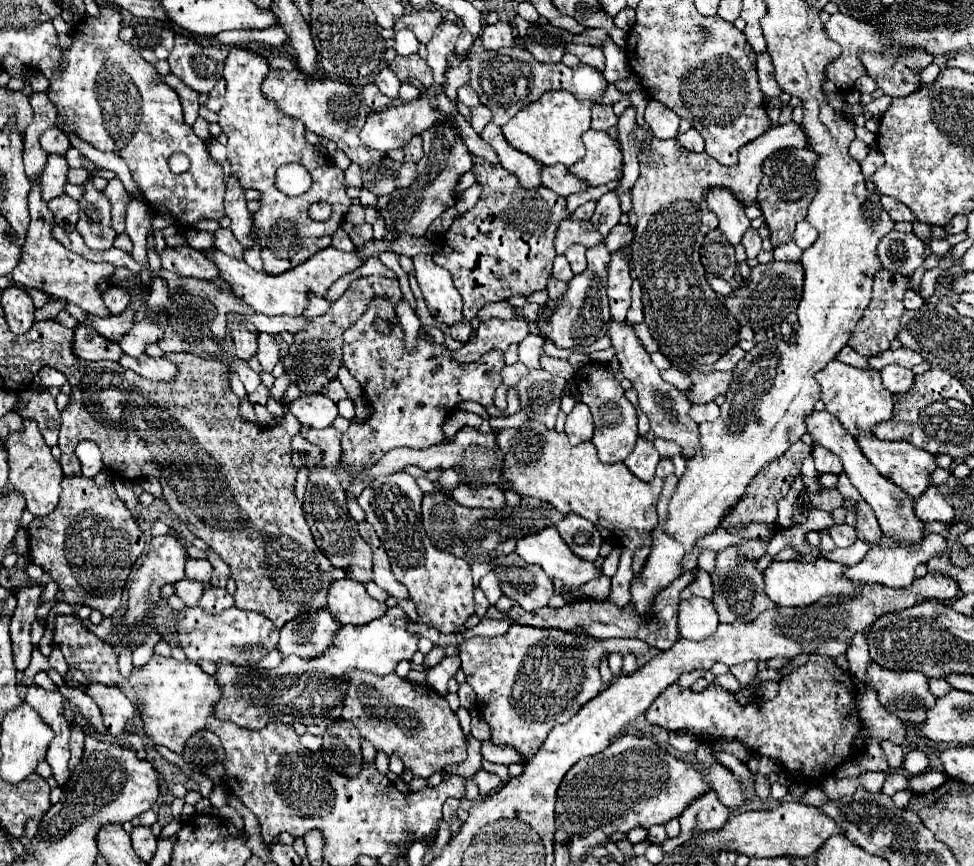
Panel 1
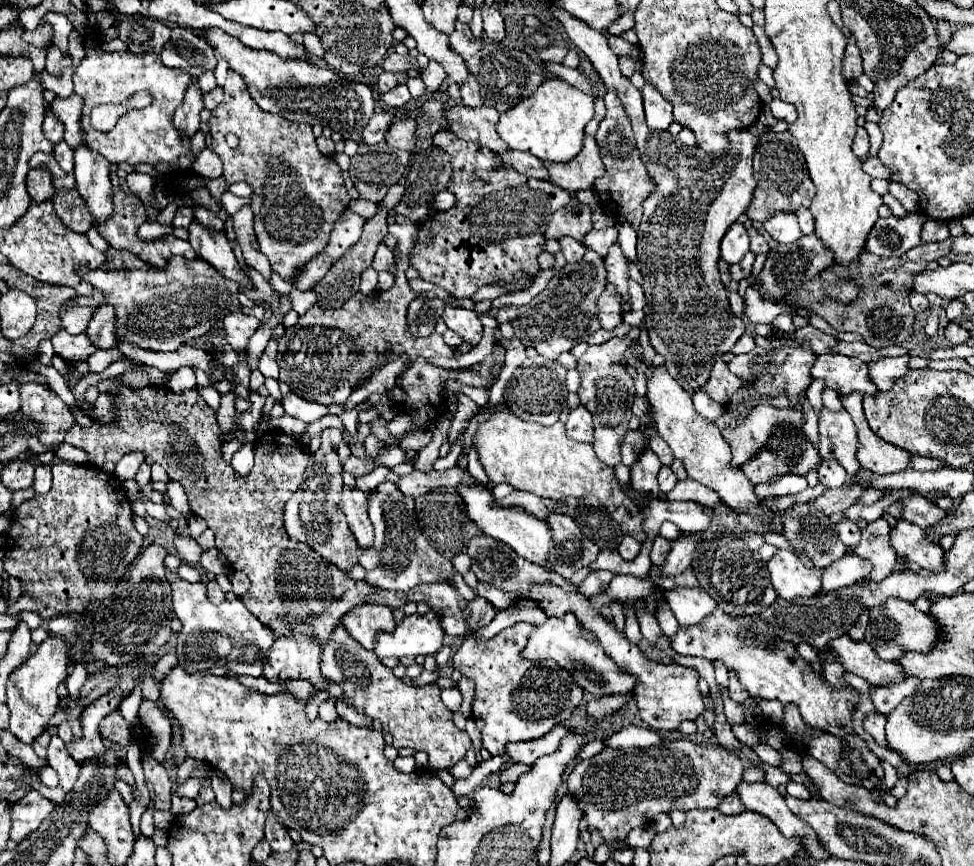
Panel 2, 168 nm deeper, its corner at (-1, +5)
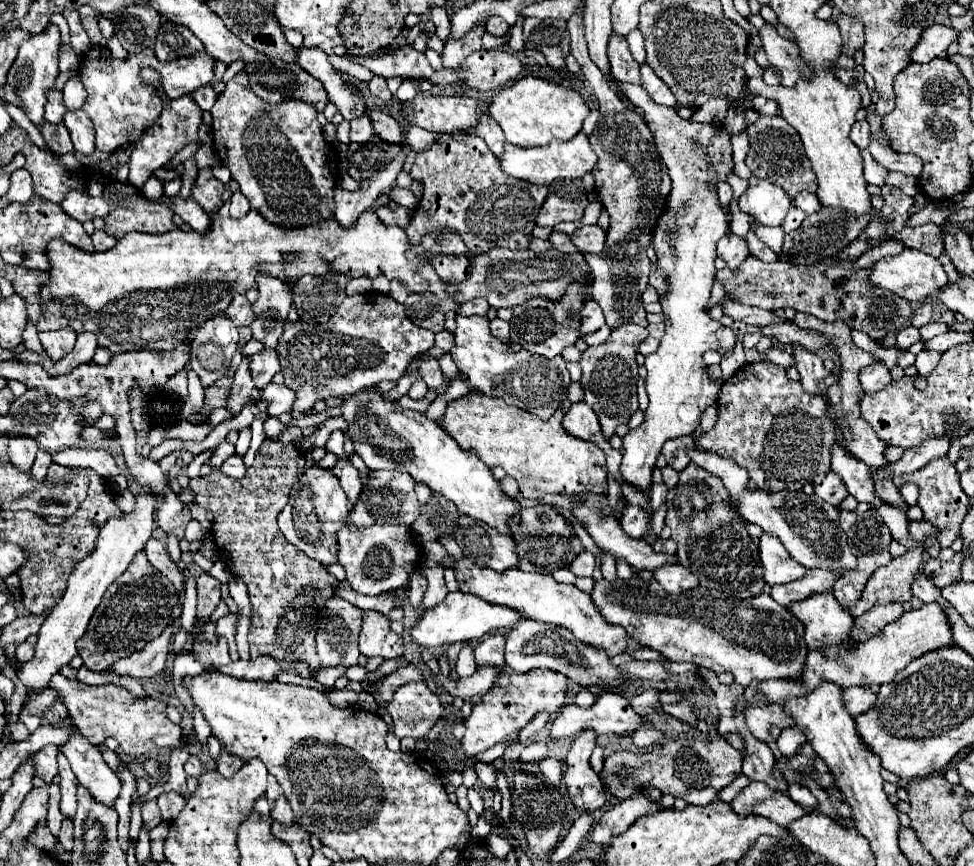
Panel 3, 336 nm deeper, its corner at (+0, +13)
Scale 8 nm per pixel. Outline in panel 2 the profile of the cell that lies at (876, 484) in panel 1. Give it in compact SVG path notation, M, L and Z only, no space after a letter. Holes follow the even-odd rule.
M899 519L891 531L891 543L899 557L907 557L929 573L939 573L945 567L945 551L939 545L925 541L925 531Z

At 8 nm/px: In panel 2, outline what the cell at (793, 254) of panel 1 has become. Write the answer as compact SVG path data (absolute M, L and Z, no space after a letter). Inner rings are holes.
M775 211L771 215L771 219L763 221L763 227L767 229L767 233L779 241L779 243L795 243L799 239L801 229L797 223L797 215L795 213L783 213L783 211Z

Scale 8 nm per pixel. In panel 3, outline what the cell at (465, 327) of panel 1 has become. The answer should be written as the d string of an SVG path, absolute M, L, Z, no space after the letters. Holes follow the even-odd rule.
M446 329L436 333L436 347L444 349L444 351L450 351L454 347L454 333L446 331Z

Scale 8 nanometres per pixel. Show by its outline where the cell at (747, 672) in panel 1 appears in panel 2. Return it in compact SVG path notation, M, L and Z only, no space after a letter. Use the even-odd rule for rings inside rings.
M735 675L729 677L729 697L735 701L735 703L745 703L749 699L747 691L743 691L743 687L739 687Z

